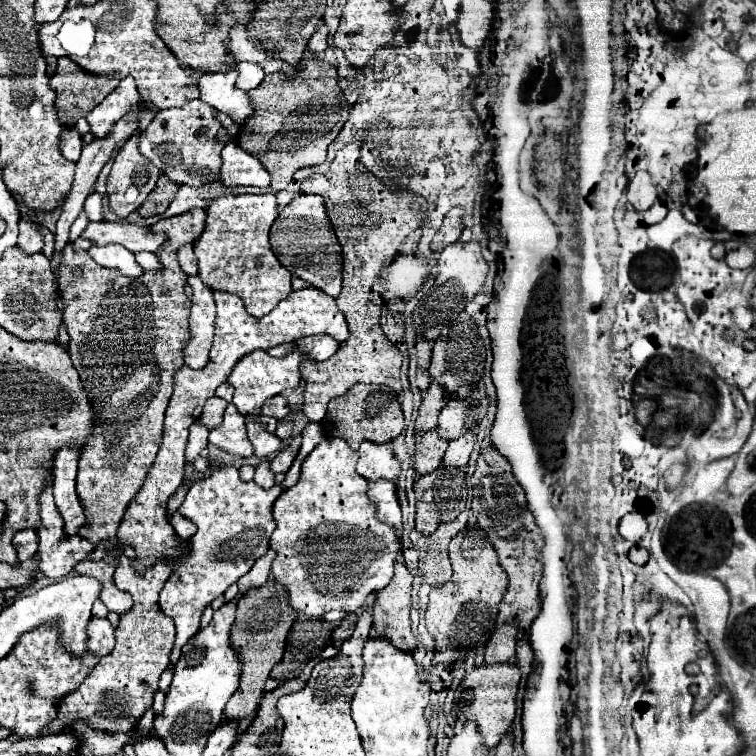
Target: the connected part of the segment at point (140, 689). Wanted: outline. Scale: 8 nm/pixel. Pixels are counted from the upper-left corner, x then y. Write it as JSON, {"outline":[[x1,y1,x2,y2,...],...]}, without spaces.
{"outline":[[125,555,121,557,113,577,115,585,133,597,133,607,121,615,115,629,115,649,95,665,79,689,57,701,57,717,41,729,41,735,69,731,77,721,103,733,127,733,139,723,145,711,153,705,153,697,159,691,159,677,169,667,169,653,175,643,173,619,159,609,159,591,173,575,173,569,173,561,159,559,145,571,135,571,129,559]]}

